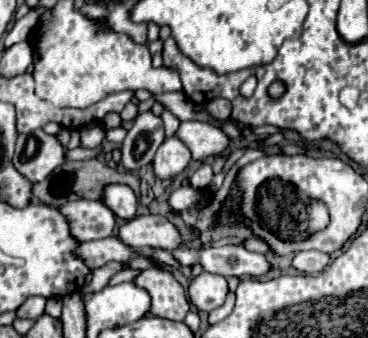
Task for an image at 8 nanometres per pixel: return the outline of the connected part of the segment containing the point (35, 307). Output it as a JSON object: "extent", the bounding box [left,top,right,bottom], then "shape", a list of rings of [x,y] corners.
{"extent":[16,297,46,319],"shape":[[[40,297],[26,299],[26,303],[16,309],[16,317],[18,319],[38,319],[44,313],[44,305],[46,305],[46,299],[40,299]]]}

